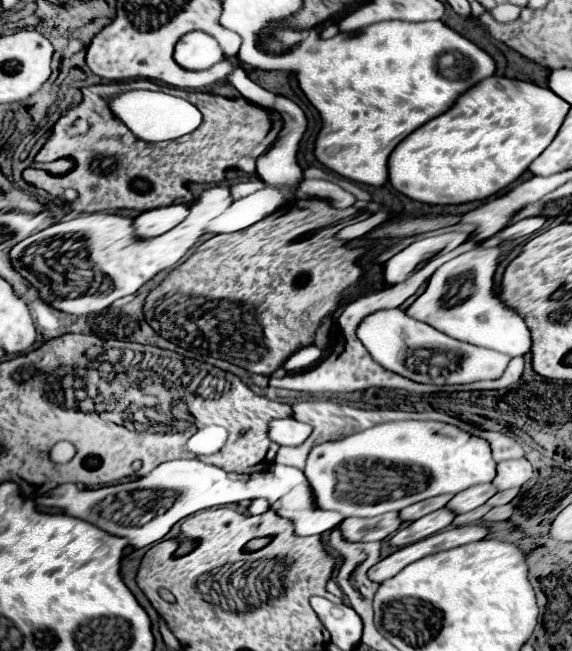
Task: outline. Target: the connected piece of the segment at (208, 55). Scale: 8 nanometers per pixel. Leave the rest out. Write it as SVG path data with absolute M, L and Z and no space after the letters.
M195 31L181 37L181 41L175 45L173 59L183 69L199 71L199 69L211 69L219 61L225 61L225 55L213 37Z

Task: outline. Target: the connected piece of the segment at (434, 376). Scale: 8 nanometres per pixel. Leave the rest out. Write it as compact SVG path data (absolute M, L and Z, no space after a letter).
M387 309L365 317L357 329L357 337L381 367L395 371L397 375L407 377L415 383L465 385L473 381L499 379L511 361L509 355L503 355L499 351L455 341L449 335L433 329L431 325L407 317L401 309Z

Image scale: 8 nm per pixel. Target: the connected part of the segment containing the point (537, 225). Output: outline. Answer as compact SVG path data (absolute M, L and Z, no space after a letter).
M539 215L539 217L527 217L527 219L521 219L509 227L503 227L497 237L499 239L517 239L517 237L527 237L527 235L533 235L535 231L539 231L543 225L545 225L547 217Z

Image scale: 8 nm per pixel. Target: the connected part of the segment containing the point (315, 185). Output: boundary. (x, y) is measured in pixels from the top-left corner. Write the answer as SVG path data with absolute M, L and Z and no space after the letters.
M305 179L301 183L301 189L297 193L297 197L317 197L317 199L325 199L329 201L333 207L337 209L347 209L351 207L356 199L353 195L345 192L339 185L323 181L323 179Z

